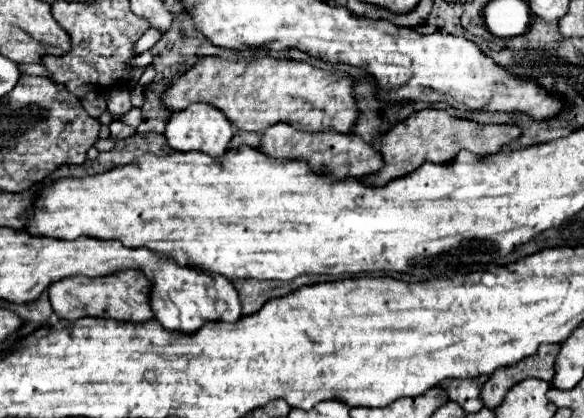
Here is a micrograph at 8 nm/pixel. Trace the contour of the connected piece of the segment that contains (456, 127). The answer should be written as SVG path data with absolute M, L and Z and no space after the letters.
M422 109L422 111L412 113L408 117L408 125L398 123L382 137L380 153L382 153L386 165L376 175L366 177L366 181L372 185L386 185L392 179L398 179L402 175L412 173L424 161L448 163L462 149L468 149L474 155L498 153L504 145L518 139L520 135L522 135L522 129L518 125L494 125L494 123L482 125L482 123L474 123L468 119L452 117L440 109Z

